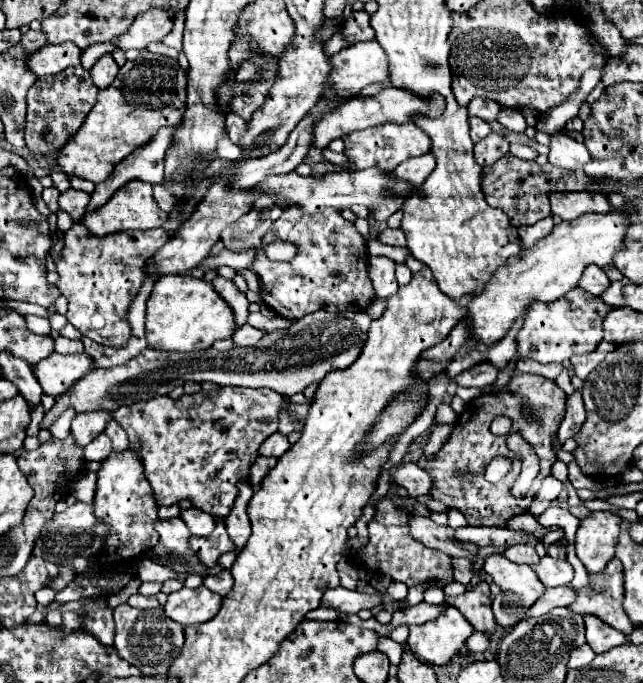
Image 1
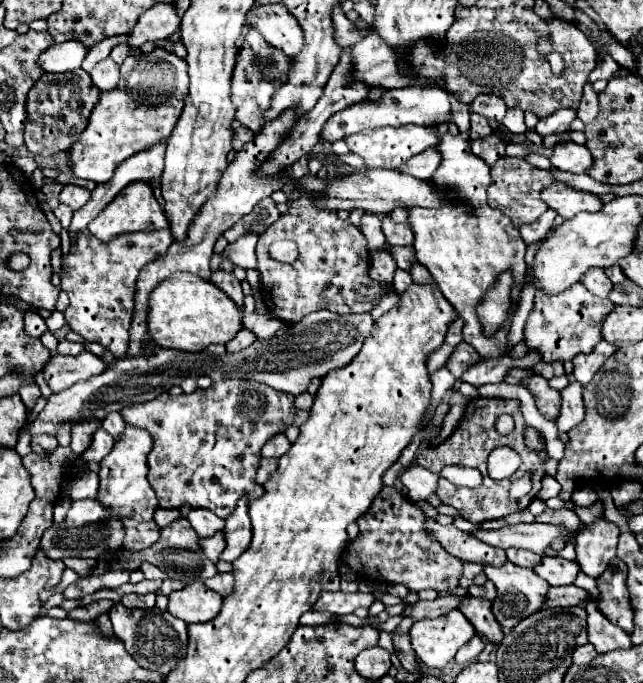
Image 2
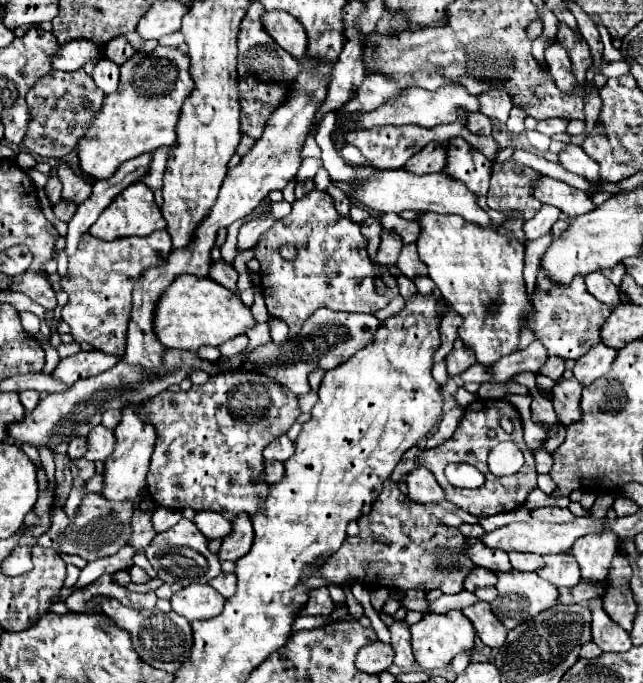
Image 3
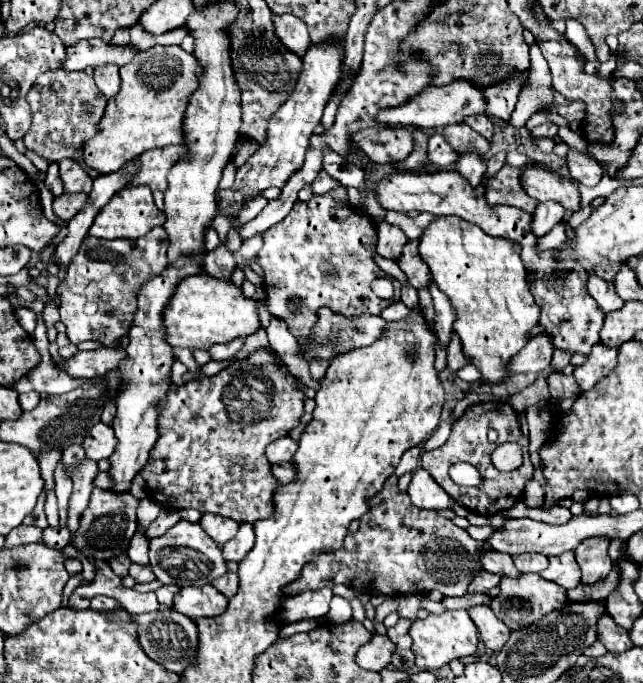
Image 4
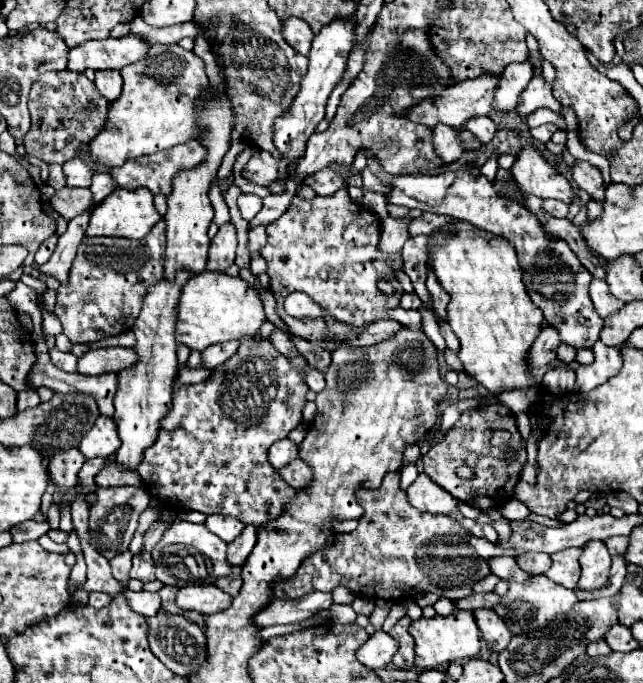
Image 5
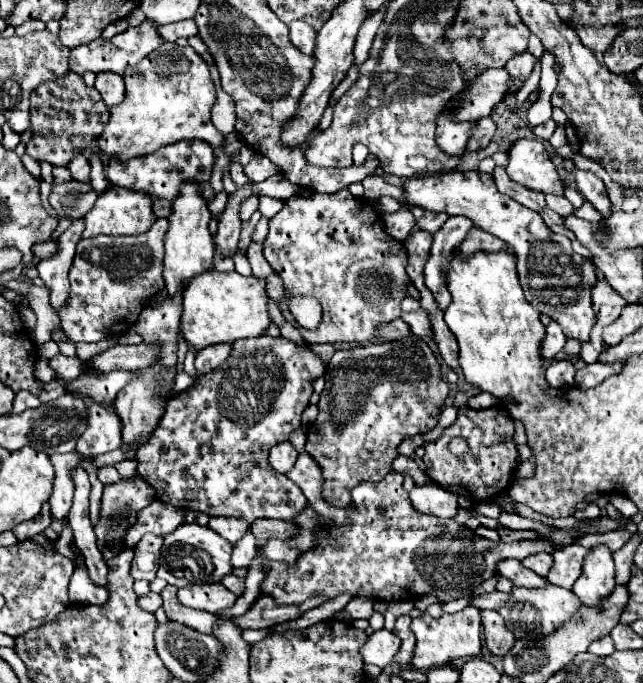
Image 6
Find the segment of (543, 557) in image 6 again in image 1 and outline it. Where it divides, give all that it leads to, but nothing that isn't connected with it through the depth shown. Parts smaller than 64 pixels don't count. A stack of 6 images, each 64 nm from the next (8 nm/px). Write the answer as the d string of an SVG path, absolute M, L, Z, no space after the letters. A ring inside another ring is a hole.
M516 544L516 546L510 546L504 556L506 556L508 560L512 560L512 562L530 564L530 566L536 564L536 560L540 560L538 554L536 554L536 550L534 550L530 544Z

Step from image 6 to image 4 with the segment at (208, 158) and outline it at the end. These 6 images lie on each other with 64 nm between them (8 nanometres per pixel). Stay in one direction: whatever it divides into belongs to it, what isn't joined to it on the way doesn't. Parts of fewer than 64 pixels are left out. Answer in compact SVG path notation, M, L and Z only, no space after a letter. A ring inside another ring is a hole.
M184 144L180 146L164 146L164 148L156 148L150 152L144 152L144 156L140 156L140 172L136 174L136 180L130 186L140 186L146 184L154 190L164 192L166 184L166 174L168 168L172 168L172 164L176 160L180 160L180 156L184 156Z

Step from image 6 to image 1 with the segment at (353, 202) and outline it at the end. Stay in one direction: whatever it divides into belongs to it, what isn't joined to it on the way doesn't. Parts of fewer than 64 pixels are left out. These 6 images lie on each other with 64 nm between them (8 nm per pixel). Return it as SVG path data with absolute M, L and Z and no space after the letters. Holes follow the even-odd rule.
M284 208L282 216L272 224L262 244L270 244L274 240L292 242L298 254L290 262L274 262L266 258L260 248L248 268L260 278L260 296L264 304L278 316L298 320L316 310L358 312L368 308L374 292L368 280L366 244L354 224L344 220L338 210L326 208L324 212L312 216L300 216L296 208Z

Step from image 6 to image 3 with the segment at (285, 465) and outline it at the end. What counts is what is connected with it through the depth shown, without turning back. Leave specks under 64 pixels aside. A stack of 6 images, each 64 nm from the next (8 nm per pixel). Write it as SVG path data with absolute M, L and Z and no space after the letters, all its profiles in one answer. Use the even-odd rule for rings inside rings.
M284 434L276 440L272 440L272 444L268 444L264 448L264 460L288 460L292 456L292 450L294 450L294 442L290 442L290 438Z

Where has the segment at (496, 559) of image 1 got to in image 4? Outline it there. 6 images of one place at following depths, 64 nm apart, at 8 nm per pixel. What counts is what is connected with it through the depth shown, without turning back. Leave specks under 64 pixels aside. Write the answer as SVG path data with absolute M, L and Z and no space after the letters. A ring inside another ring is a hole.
M520 574L518 578L508 578L508 576L500 578L500 596L492 600L490 608L510 630L516 630L520 626L528 626L544 618L548 612L556 608L564 608L564 604L566 604L564 588L552 584L550 580L544 580L540 574Z

